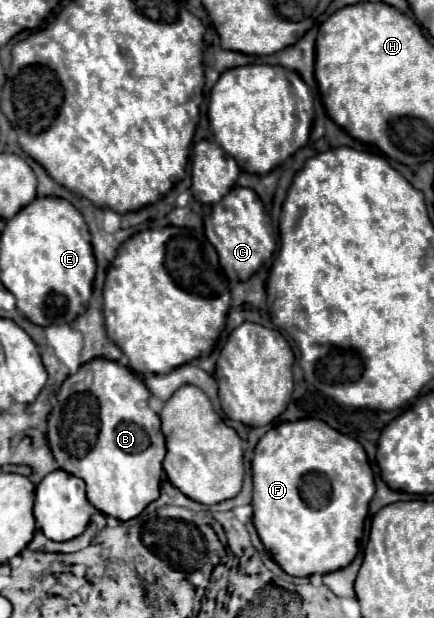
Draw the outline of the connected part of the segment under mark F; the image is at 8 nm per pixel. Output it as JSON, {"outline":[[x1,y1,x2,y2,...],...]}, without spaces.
{"outline":[[320,419,274,425,256,445,253,524,272,559,296,577,346,567,362,537,368,503,376,491,362,445]]}

